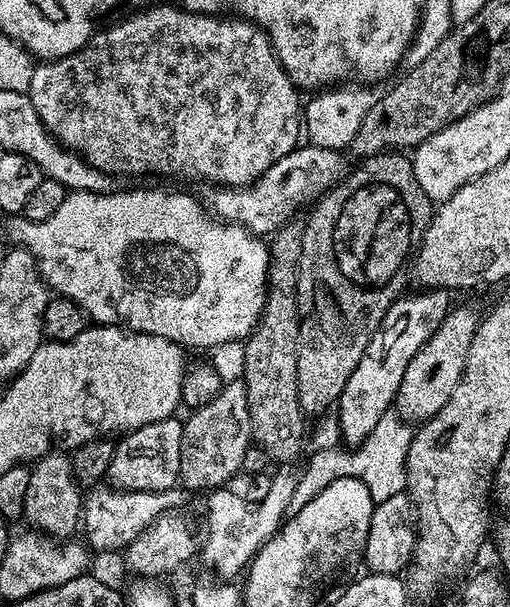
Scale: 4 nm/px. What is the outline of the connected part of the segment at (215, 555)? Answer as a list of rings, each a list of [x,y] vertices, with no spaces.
[[[280,467],[272,477],[270,491],[266,499],[251,505],[226,487],[211,490],[208,497],[208,534],[202,537],[202,555],[204,561],[212,565],[217,578],[232,579],[235,573],[243,574],[249,561],[255,557],[264,542],[280,528],[288,513],[287,504],[293,498],[297,474],[291,473],[288,467]]]

